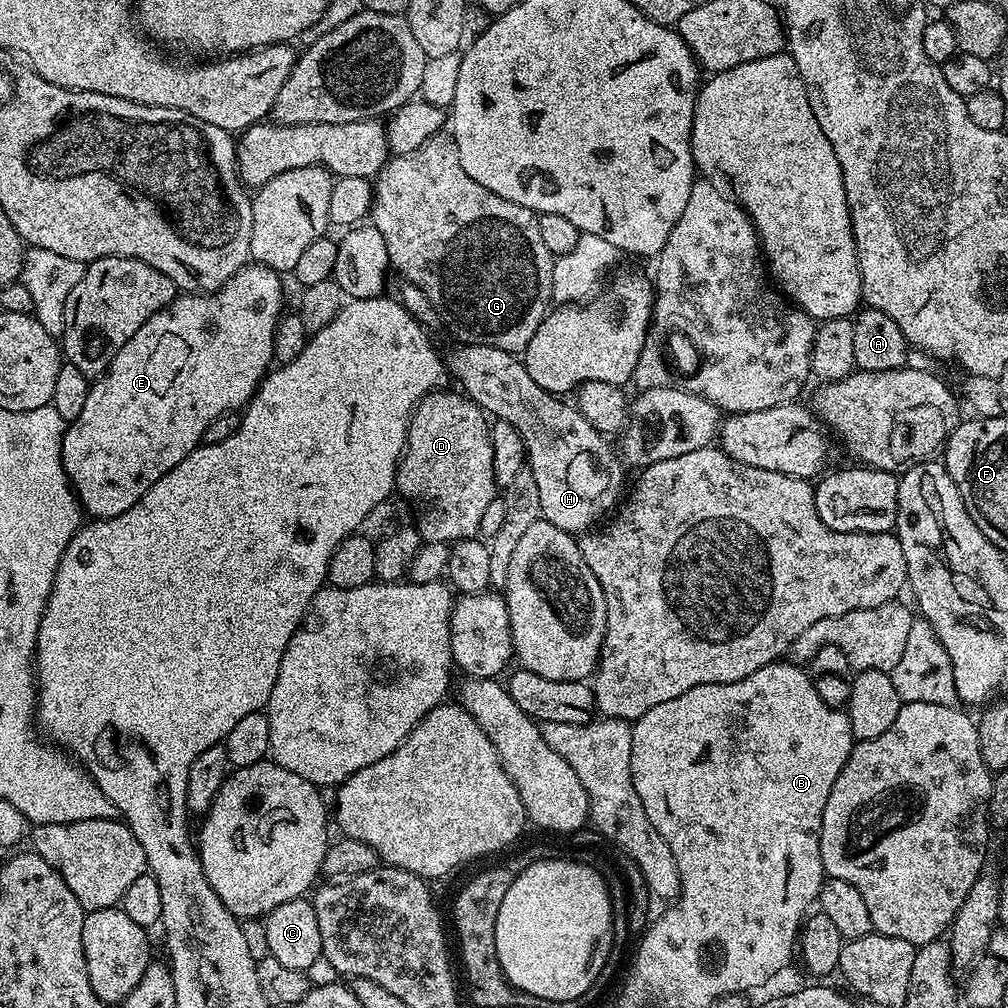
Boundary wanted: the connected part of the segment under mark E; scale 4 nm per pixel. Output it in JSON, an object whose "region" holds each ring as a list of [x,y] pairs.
{"region":[[[252,262],[239,268],[233,274],[231,283],[233,285],[241,284],[244,287],[238,289],[233,296],[231,296],[232,286],[228,284],[211,294],[177,295],[176,299],[171,300],[165,308],[158,310],[146,323],[138,326],[138,330],[128,339],[126,346],[122,346],[122,350],[118,350],[118,354],[114,354],[114,358],[108,363],[108,369],[101,376],[97,376],[91,381],[86,394],[86,407],[83,408],[82,414],[78,414],[78,418],[74,418],[65,427],[64,441],[62,442],[64,472],[68,476],[73,492],[76,493],[81,509],[87,515],[89,512],[89,517],[105,520],[130,510],[130,506],[134,506],[138,502],[138,498],[142,498],[142,494],[146,494],[146,490],[150,490],[150,486],[154,486],[154,482],[158,482],[158,478],[162,478],[170,470],[174,470],[174,466],[178,466],[178,462],[182,462],[182,458],[186,458],[196,448],[200,447],[206,426],[210,426],[210,422],[214,422],[214,418],[218,418],[227,412],[236,412],[243,409],[248,401],[252,399],[256,389],[260,387],[260,383],[268,375],[270,365],[273,363],[274,334],[285,308],[282,289],[264,288],[261,292],[255,292],[254,289],[248,287],[251,284],[272,284],[275,280],[278,280],[278,276],[271,268],[265,268],[262,264]]]}

